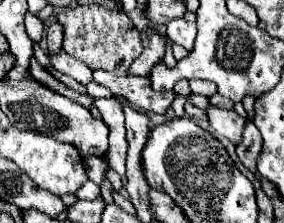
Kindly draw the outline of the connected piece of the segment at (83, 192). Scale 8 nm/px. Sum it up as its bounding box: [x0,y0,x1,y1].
[76,181,100,199]

